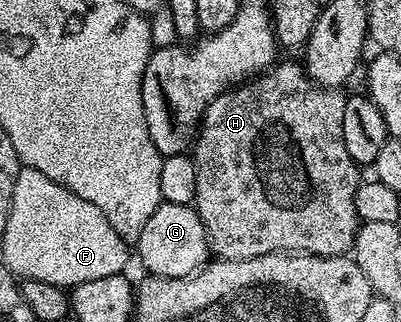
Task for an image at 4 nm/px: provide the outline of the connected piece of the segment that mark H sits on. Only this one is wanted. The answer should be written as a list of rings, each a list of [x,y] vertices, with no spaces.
[[[280,60],[259,76],[237,85],[233,89],[224,91],[204,109],[204,116],[200,120],[194,145],[190,150],[192,163],[198,172],[198,188],[196,189],[194,209],[206,228],[211,253],[217,259],[229,258],[241,262],[242,260],[250,260],[254,256],[266,256],[281,252],[321,254],[324,258],[334,258],[347,255],[351,251],[352,242],[356,238],[356,229],[360,227],[361,223],[354,208],[354,196],[362,181],[362,175],[360,175],[362,170],[356,165],[350,152],[346,152],[346,144],[342,140],[342,116],[344,115],[346,98],[340,93],[339,89],[316,85],[299,61],[283,62]]]

